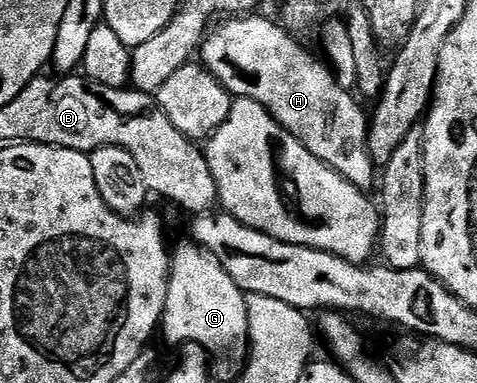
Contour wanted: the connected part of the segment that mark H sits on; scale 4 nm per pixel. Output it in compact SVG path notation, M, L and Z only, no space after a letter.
M233 16L214 25L211 32L206 34L199 51L200 61L205 69L215 76L215 80L219 80L219 84L223 84L223 88L234 99L246 98L258 102L284 130L291 132L291 136L299 140L299 144L303 144L303 148L307 148L307 152L311 152L311 156L323 160L323 164L355 184L355 188L372 191L372 186L374 189L378 181L379 170L371 160L369 118L366 111L365 114L361 111L362 103L350 91L339 88L337 75L332 69L320 57L317 59L315 55L308 54L297 43L300 41L284 26L274 19L273 23L269 18L257 17Z

